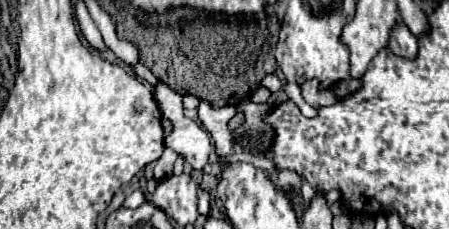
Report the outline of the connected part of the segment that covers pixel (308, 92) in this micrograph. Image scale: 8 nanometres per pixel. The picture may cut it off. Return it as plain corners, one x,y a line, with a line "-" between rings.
318,80
306,81
301,86
301,92
304,100
314,108
322,108
322,106
332,106
336,102
336,96
332,90
322,87

